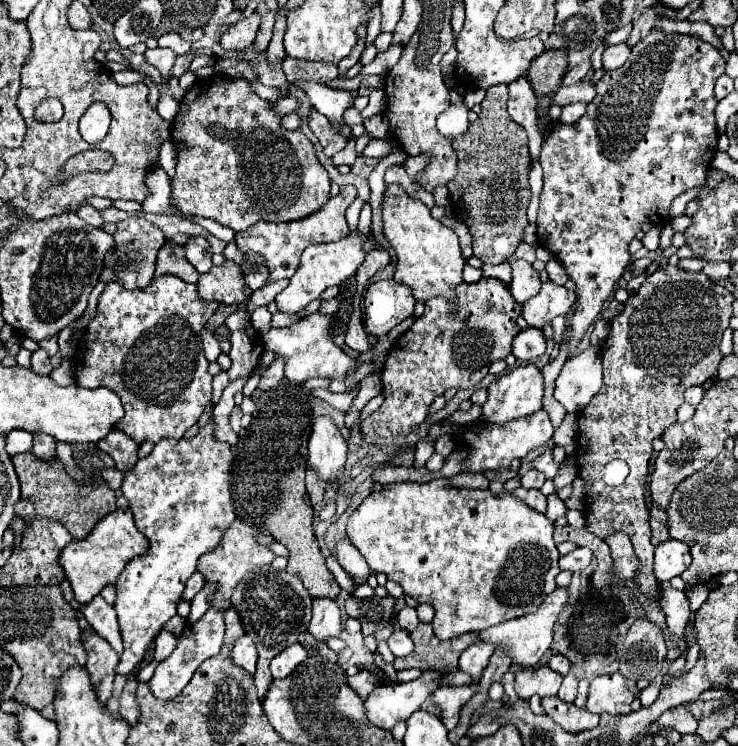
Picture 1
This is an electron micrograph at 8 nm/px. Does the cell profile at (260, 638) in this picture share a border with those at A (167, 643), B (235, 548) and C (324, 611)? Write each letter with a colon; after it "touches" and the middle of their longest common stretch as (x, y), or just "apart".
A: apart
B: touches (242, 579)
C: touches (311, 615)

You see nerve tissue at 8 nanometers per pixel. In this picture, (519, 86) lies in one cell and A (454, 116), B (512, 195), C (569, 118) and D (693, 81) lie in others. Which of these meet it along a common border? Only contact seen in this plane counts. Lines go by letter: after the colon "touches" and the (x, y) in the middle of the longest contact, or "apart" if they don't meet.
A: apart
B: touches (510, 115)
C: apart
D: touches (540, 149)

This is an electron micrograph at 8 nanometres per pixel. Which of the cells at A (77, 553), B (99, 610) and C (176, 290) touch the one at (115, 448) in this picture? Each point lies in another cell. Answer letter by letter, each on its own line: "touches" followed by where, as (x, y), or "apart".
A: apart
B: apart
C: touches (127, 435)

